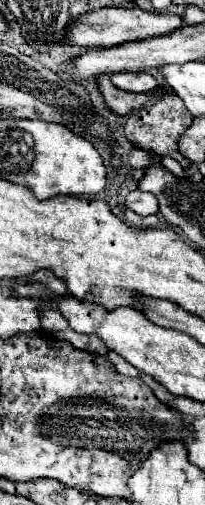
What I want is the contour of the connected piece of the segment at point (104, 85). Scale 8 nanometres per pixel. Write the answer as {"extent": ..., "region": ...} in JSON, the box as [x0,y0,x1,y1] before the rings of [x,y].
{"extent":[97,76,151,116],"region":[[[101,76],[97,80],[97,86],[99,86],[99,92],[105,100],[105,104],[109,106],[111,112],[115,112],[117,116],[127,116],[129,112],[141,108],[151,96],[151,94],[131,94],[131,92],[125,92],[125,90],[119,90],[111,84],[109,76]]]}

